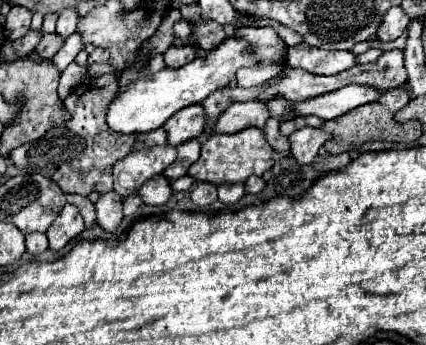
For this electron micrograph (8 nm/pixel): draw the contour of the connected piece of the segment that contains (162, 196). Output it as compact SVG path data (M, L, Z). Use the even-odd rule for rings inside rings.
M158 174L158 176L150 178L146 184L142 184L138 194L140 194L144 204L162 206L170 198L170 182L162 174Z

